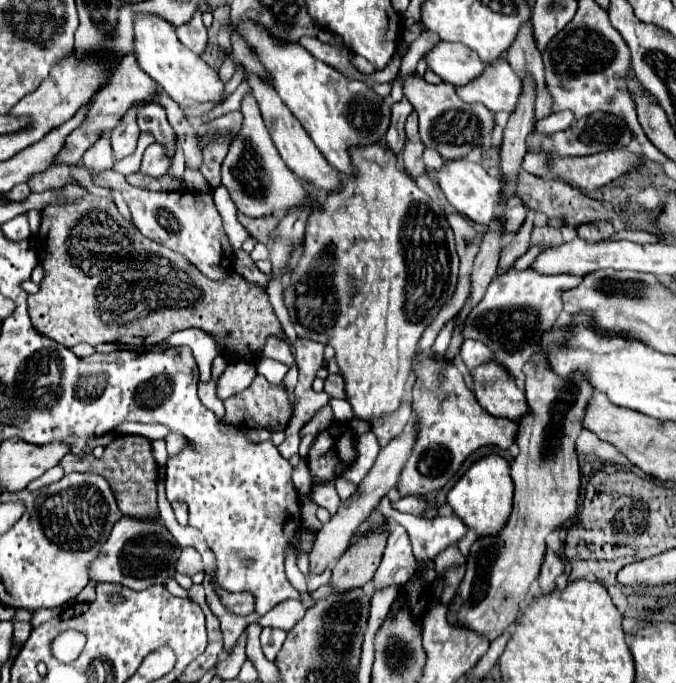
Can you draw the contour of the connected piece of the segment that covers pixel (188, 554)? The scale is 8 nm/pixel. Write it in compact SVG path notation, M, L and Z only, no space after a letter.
M185 547L176 562L176 570L182 574L188 574L188 576L194 576L198 572L204 572L204 562L195 548Z

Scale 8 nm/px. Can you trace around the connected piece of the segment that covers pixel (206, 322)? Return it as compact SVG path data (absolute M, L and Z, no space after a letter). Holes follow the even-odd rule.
M84 194L72 202L44 206L36 254L44 266L44 278L40 292L28 296L30 320L40 334L66 348L80 342L154 346L172 332L200 328L214 338L222 356L232 360L256 358L266 338L282 332L262 288L244 282L236 272L220 282L206 278L182 254L144 238L118 212L112 198ZM144 284L146 298L136 298L134 290L142 292Z

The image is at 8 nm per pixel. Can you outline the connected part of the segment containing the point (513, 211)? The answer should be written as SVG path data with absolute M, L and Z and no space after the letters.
M514 204L506 210L504 216L504 224L502 224L502 234L516 234L518 228L522 226L524 218L526 218L526 206L524 204Z

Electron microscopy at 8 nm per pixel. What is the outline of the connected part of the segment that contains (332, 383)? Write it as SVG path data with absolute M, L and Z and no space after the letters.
M330 374L325 379L324 390L331 397L346 400L346 394L344 394L344 378L340 374Z

